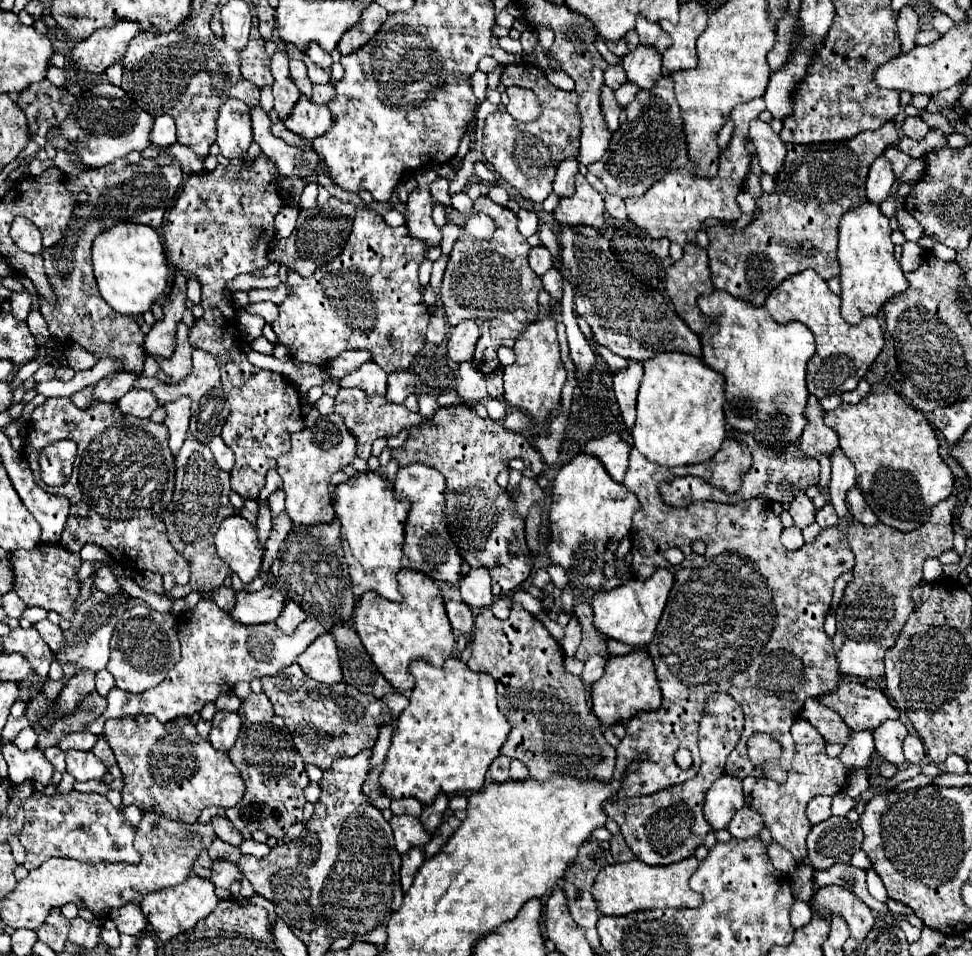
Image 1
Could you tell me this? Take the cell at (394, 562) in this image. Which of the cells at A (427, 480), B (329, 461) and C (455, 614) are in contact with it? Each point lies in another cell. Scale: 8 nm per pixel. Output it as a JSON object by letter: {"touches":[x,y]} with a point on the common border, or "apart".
{"A":{"touches":[405,515]},"B":{"touches":[332,506]},"C":"apart"}

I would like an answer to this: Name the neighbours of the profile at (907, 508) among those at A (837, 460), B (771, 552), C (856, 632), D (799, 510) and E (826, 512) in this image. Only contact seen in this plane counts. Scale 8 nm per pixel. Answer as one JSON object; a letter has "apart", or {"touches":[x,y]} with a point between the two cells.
{"A":{"touches":[850,461]},"B":"apart","C":{"touches":[921,525]},"D":"apart","E":"apart"}

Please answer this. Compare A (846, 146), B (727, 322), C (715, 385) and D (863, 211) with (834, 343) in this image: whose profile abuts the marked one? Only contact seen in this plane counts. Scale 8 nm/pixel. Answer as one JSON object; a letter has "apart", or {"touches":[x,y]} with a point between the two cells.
{"A":{"touches":[793,275]},"B":{"touches":[812,335]},"C":"apart","D":{"touches":[846,320]}}

